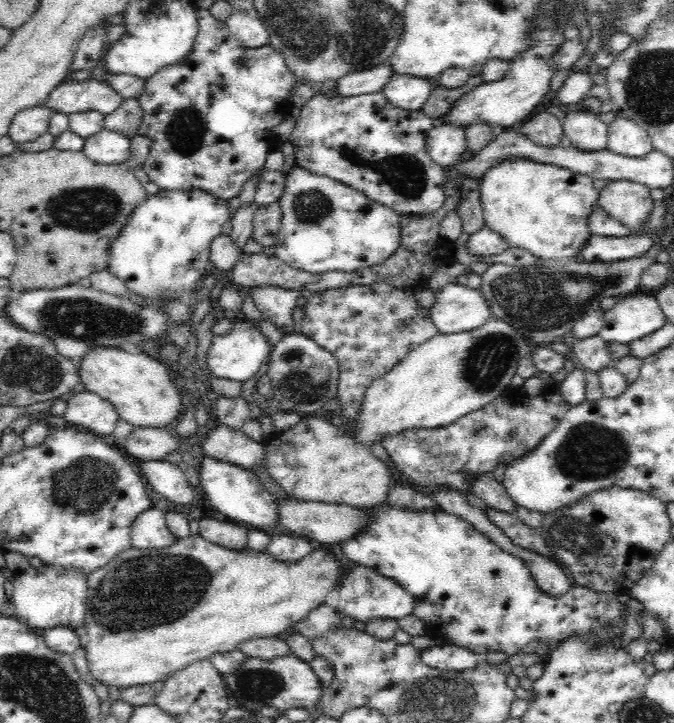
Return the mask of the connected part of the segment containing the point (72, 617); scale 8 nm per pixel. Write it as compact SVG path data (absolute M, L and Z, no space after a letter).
M42 565L42 568L28 568L18 578L13 577L12 583L13 617L26 620L32 630L65 626L75 631L83 626L87 608L87 575L83 571Z

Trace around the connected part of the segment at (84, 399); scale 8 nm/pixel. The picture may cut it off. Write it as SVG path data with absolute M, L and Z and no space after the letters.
M80 391L66 397L68 407L64 420L73 428L83 428L99 436L111 435L119 420L112 403L100 398L100 395Z

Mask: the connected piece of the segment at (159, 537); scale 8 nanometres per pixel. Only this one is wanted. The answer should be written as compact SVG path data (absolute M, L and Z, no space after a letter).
M155 506L144 510L132 522L131 547L136 549L164 549L177 542L167 528L165 514Z

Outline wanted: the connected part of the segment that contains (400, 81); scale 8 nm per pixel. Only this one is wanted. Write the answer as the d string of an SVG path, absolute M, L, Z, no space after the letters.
M394 76L380 92L392 106L402 110L418 111L430 96L430 82L414 76Z

